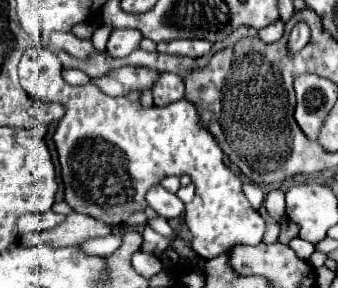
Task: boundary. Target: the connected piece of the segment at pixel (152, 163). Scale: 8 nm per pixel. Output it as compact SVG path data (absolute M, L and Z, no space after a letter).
M35 47L35 49L27 49L19 61L19 79L21 79L21 87L37 101L59 101L67 107L67 113L65 117L59 121L59 127L53 135L53 141L55 141L55 147L57 147L57 153L59 153L59 163L61 163L61 177L63 177L63 183L65 183L65 201L69 203L69 207L77 213L85 213L89 217L97 217L99 221L109 221L109 225L113 227L125 227L127 225L127 219L139 211L145 211L147 207L147 201L145 201L145 193L153 187L153 185L159 185L165 177L171 177L171 175L189 175L191 180L196 185L195 198L192 202L185 205L185 224L191 231L191 249L203 257L203 259L213 259L217 255L223 255L227 253L231 247L239 245L239 243L245 243L245 245L257 245L261 243L261 237L265 233L265 219L251 207L251 203L245 199L243 191L241 191L241 185L243 181L231 171L231 167L225 163L225 155L221 151L221 147L217 145L215 137L205 129L205 125L201 125L201 113L197 113L195 105L191 101L175 101L171 103L169 107L151 107L151 109L141 109L135 105L137 101L137 93L129 93L125 97L109 97L105 93L101 93L101 89L97 89L97 85L89 83L85 87L71 87L63 81L61 73L59 73L59 59L55 53L51 53L49 49L43 49L43 47Z

